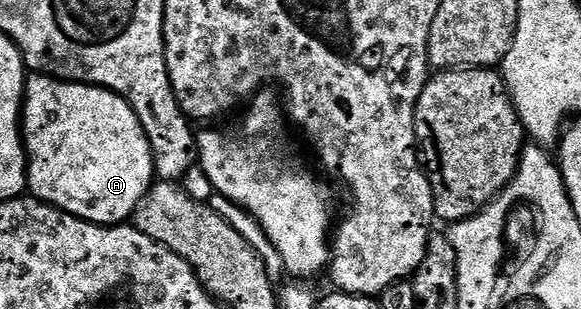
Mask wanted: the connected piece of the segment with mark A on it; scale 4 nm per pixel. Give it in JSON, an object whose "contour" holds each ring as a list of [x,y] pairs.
{"contour":[[[30,74],[25,80],[23,142],[27,156],[27,187],[32,198],[48,203],[50,207],[58,207],[59,210],[66,211],[68,215],[86,219],[88,223],[98,223],[101,227],[115,227],[132,220],[141,200],[144,199],[149,188],[154,186],[155,183],[153,151],[149,148],[149,139],[145,136],[139,117],[133,112],[131,105],[122,95],[116,95],[105,87],[95,87],[91,83],[70,83],[63,79],[54,79],[51,75]]]}

